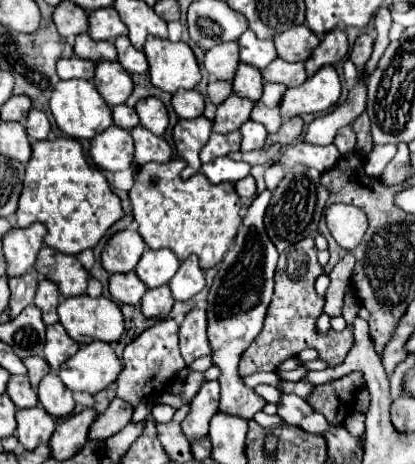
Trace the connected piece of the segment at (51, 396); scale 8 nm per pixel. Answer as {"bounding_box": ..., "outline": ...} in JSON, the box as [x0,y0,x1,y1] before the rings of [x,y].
{"bounding_box":[39,374,75,418],"outline":[[[49,374],[45,376],[45,380],[41,380],[39,384],[39,402],[41,406],[55,418],[65,418],[73,412],[75,408],[75,400],[73,400],[73,392],[69,388],[65,388],[65,384],[59,380],[57,374]]]}

